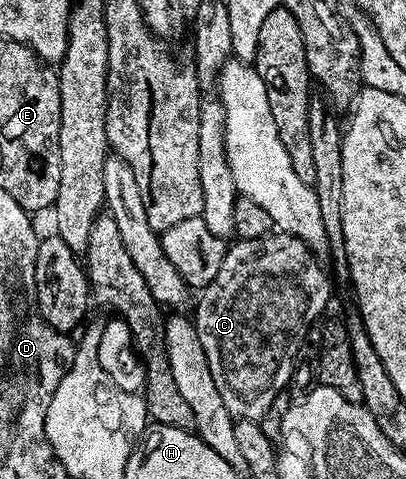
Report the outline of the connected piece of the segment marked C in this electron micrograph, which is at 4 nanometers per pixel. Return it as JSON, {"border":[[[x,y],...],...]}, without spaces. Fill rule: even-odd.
{"border":[[[272,233],[262,239],[239,239],[227,248],[221,269],[198,296],[193,322],[201,348],[209,363],[213,382],[231,416],[236,420],[262,420],[275,398],[288,390],[299,346],[308,338],[307,330],[331,299],[331,283],[314,251],[298,237]]]}

